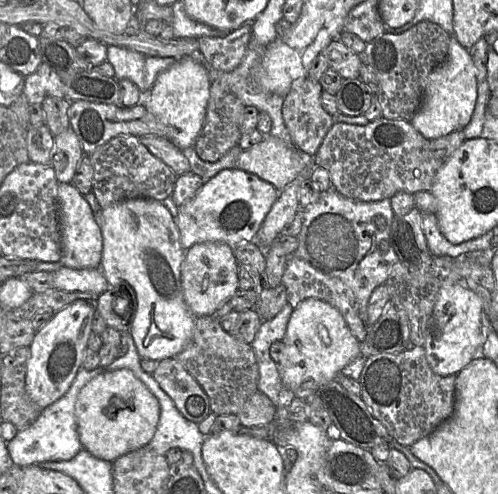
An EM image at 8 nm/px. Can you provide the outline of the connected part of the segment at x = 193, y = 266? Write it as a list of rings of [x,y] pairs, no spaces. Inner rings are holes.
[[[203,242],[188,248],[181,267],[181,284],[190,312],[195,317],[210,316],[220,305],[231,299],[239,290],[238,270],[238,261],[227,243]]]

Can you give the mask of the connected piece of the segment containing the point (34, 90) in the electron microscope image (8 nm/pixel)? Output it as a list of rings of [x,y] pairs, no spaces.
[[[42,62],[34,73],[25,77],[23,95],[30,105],[42,104],[48,97],[65,98],[65,86],[49,64]]]

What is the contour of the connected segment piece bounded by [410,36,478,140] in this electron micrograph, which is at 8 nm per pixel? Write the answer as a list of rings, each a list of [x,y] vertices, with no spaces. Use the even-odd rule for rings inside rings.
[[[451,36],[448,56],[428,77],[420,108],[411,119],[414,128],[433,140],[463,130],[470,122],[478,96],[476,69],[468,49]]]

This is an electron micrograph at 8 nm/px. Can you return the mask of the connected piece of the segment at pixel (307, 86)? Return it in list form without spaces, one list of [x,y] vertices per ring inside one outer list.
[[[309,77],[292,83],[289,93],[284,97],[283,119],[293,144],[302,152],[314,156],[324,137],[333,124],[333,116],[323,107],[321,95],[323,87],[318,80]]]

